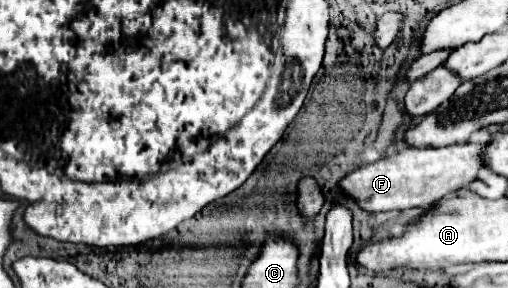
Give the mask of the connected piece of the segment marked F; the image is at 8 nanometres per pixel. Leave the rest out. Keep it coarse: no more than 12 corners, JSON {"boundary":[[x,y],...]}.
{"boundary":[[484,142],[402,150],[340,182],[368,212],[426,208],[478,178]]}

